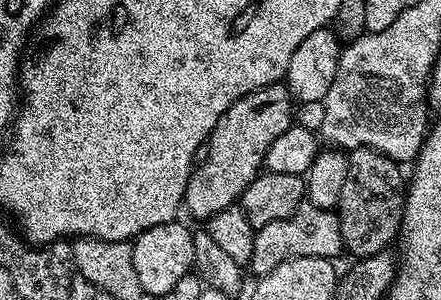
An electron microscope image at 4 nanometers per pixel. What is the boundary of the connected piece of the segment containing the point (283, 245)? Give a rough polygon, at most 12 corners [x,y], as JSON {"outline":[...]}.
{"outline":[[303,204],[256,227],[248,264],[260,276],[292,258],[337,260],[333,210]]}

